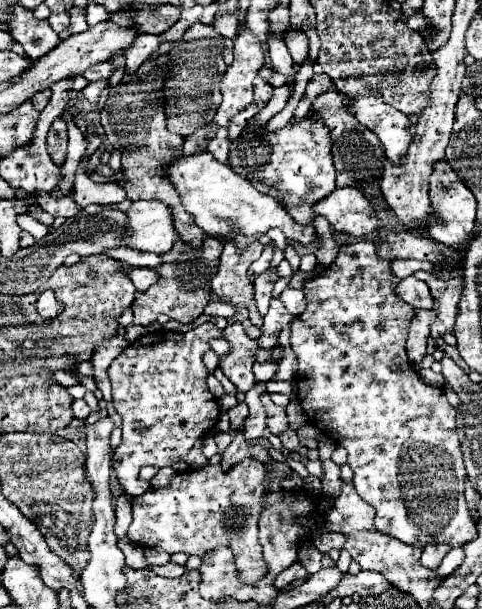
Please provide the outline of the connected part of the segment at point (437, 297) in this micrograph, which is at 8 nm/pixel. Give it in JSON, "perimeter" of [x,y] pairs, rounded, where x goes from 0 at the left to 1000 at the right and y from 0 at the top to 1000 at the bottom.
{"perimeter":[[[863,447],[859,450],[871,460],[884,460],[884,466],[896,476],[900,496],[905,496],[905,529],[896,532],[892,552],[900,558],[917,555],[925,545],[938,545],[946,519],[950,519],[950,493],[954,493],[954,473],[959,473],[959,450],[946,447],[929,463],[892,453],[888,447]]]}

